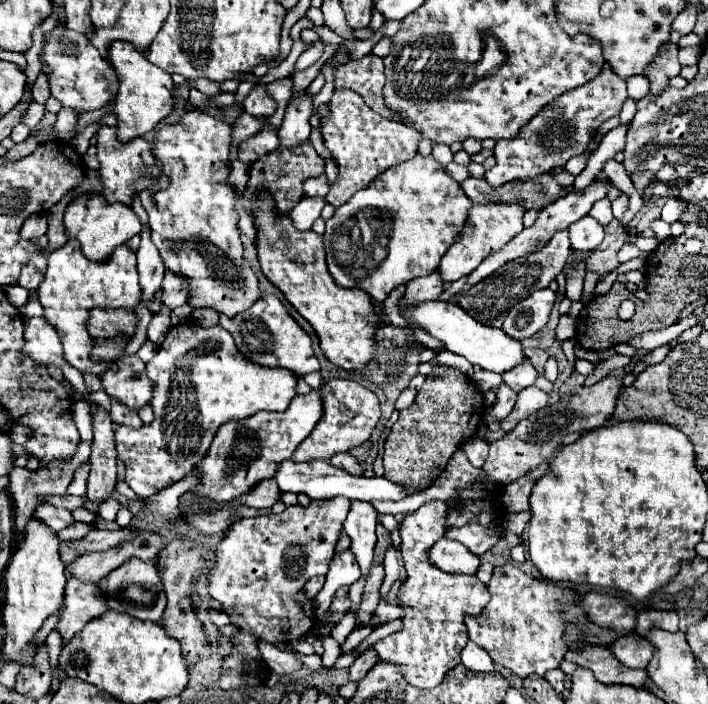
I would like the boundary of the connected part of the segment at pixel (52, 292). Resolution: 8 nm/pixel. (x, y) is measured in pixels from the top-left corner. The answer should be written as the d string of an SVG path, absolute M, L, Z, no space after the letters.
M67 238L67 242L61 248L47 254L47 272L37 290L39 302L45 308L43 316L47 318L47 322L51 322L55 330L59 330L67 362L71 362L71 366L75 366L79 372L91 372L99 376L113 366L113 362L99 362L99 364L91 362L89 354L91 336L85 328L85 322L89 318L87 312L91 308L135 308L135 304L141 300L135 258L137 258L135 250L123 244L117 246L115 252L111 252L109 260L95 262L85 258L75 238Z

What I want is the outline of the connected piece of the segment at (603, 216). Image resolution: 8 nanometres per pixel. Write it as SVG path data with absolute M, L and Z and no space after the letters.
M603 198L599 202L595 202L595 206L591 208L591 216L601 222L603 226L607 226L611 220L613 220L613 214L611 214L611 200L609 198Z

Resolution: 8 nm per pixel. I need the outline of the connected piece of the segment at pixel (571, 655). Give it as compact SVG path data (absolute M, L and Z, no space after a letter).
M603 646L583 648L579 652L567 652L564 659L593 670L595 678L603 684L629 684L635 688L647 688L649 674L645 668L633 670L623 666L607 648L603 650Z

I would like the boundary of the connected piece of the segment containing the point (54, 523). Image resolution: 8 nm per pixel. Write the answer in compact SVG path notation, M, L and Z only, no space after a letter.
M51 504L39 506L39 510L35 510L33 516L41 518L43 522L47 522L53 530L63 530L63 528L75 524L75 520L73 520L73 516L71 516L69 510L65 510L65 508L55 508L55 506L51 506Z

